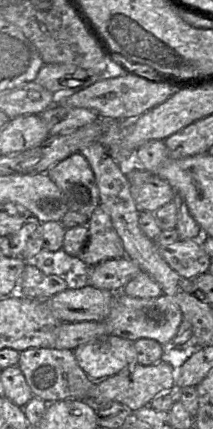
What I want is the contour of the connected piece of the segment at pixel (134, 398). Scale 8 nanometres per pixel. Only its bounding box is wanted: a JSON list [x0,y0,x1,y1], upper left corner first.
[92,359,175,413]

